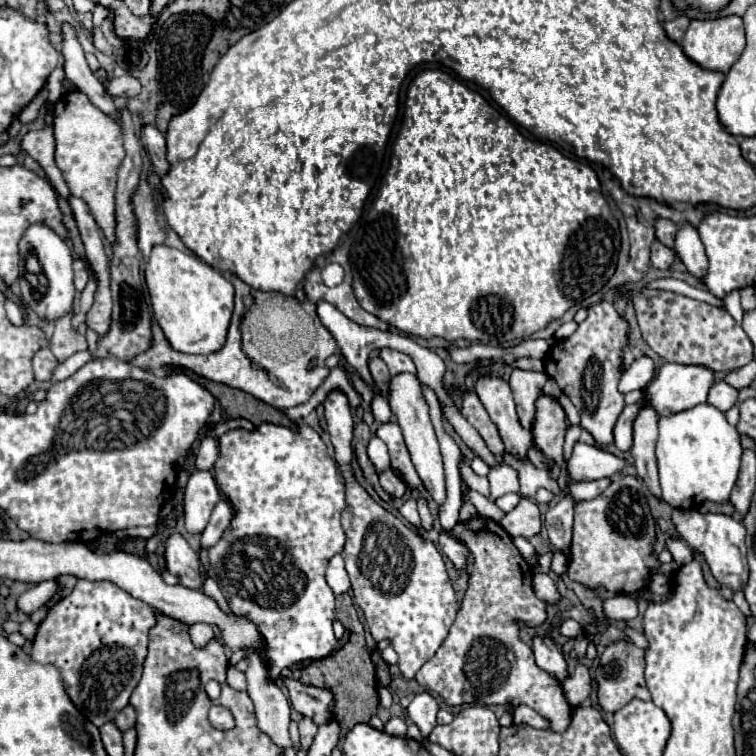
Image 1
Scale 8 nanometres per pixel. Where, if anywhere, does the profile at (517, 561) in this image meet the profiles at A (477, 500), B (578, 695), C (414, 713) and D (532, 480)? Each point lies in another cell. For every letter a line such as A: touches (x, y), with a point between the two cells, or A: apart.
A: touches (488, 518)
B: touches (565, 696)
C: touches (431, 692)
D: apart

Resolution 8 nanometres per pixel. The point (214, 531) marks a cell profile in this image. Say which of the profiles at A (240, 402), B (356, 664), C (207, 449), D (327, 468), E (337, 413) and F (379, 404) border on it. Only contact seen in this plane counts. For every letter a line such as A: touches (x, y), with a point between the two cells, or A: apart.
A: apart
B: apart
C: apart
D: touches (229, 522)
E: apart
F: apart

